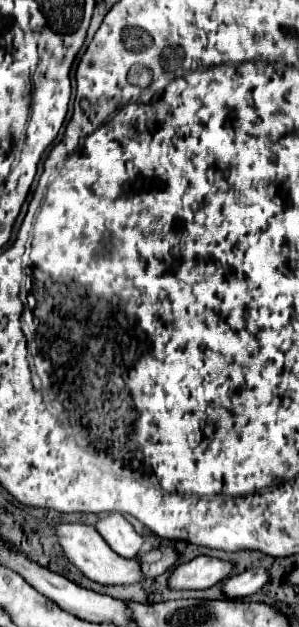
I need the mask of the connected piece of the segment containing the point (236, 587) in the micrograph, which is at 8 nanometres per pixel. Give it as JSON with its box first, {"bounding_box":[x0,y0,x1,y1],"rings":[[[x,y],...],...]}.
{"bounding_box":[221,569,269,599],"rings":[[[249,569],[233,575],[221,583],[221,591],[227,599],[243,599],[257,593],[269,581],[269,573],[261,569]]]}

